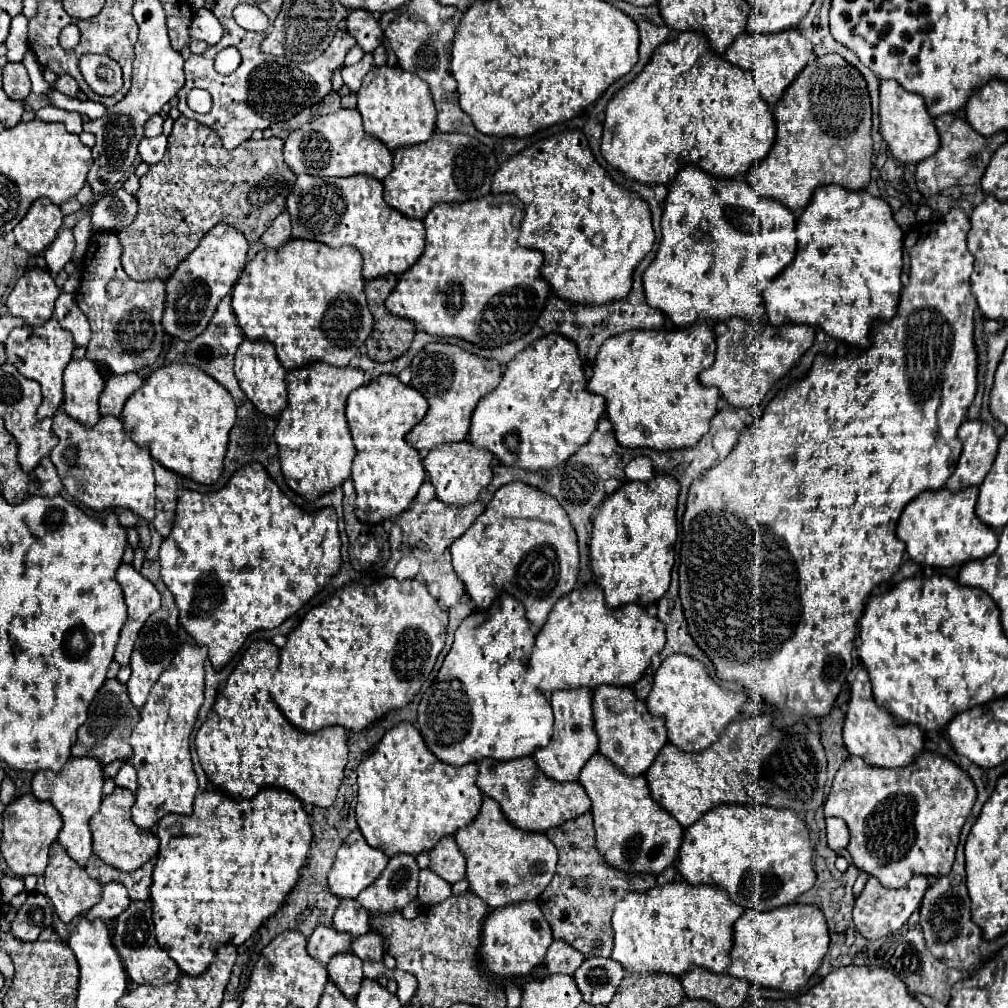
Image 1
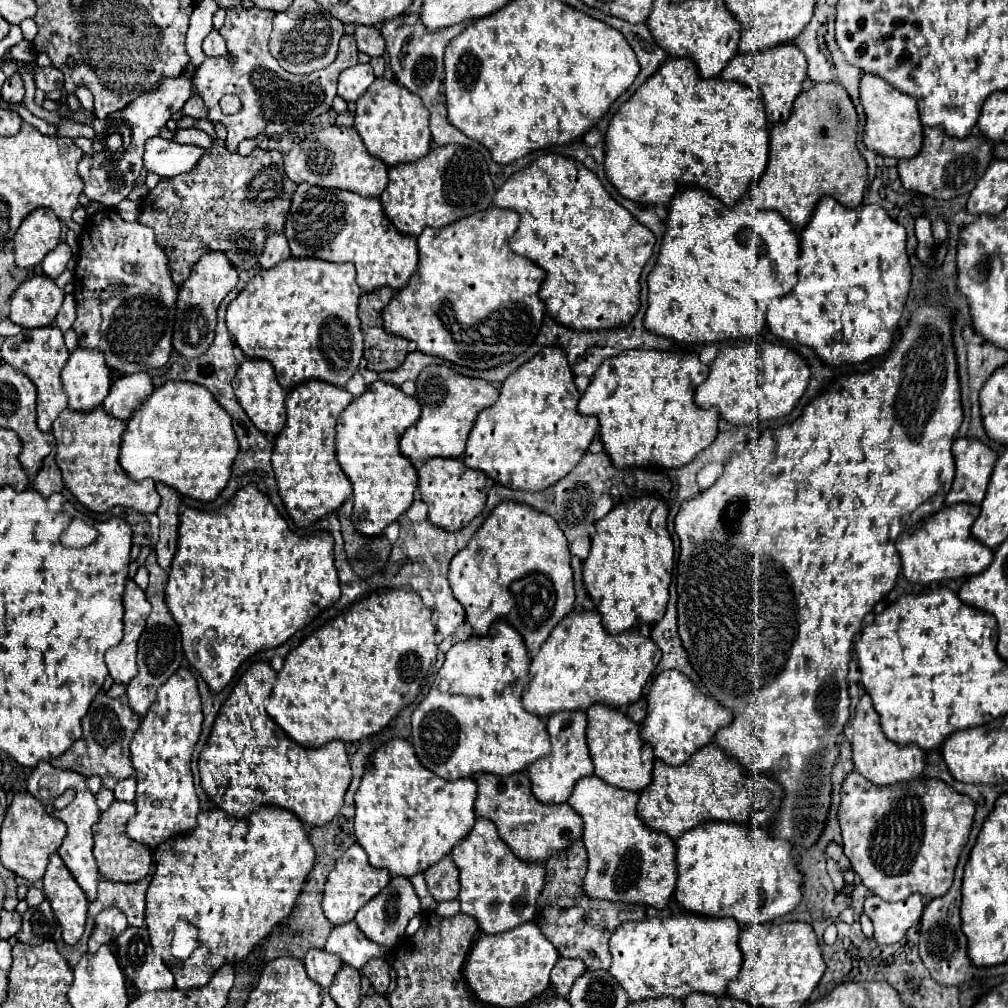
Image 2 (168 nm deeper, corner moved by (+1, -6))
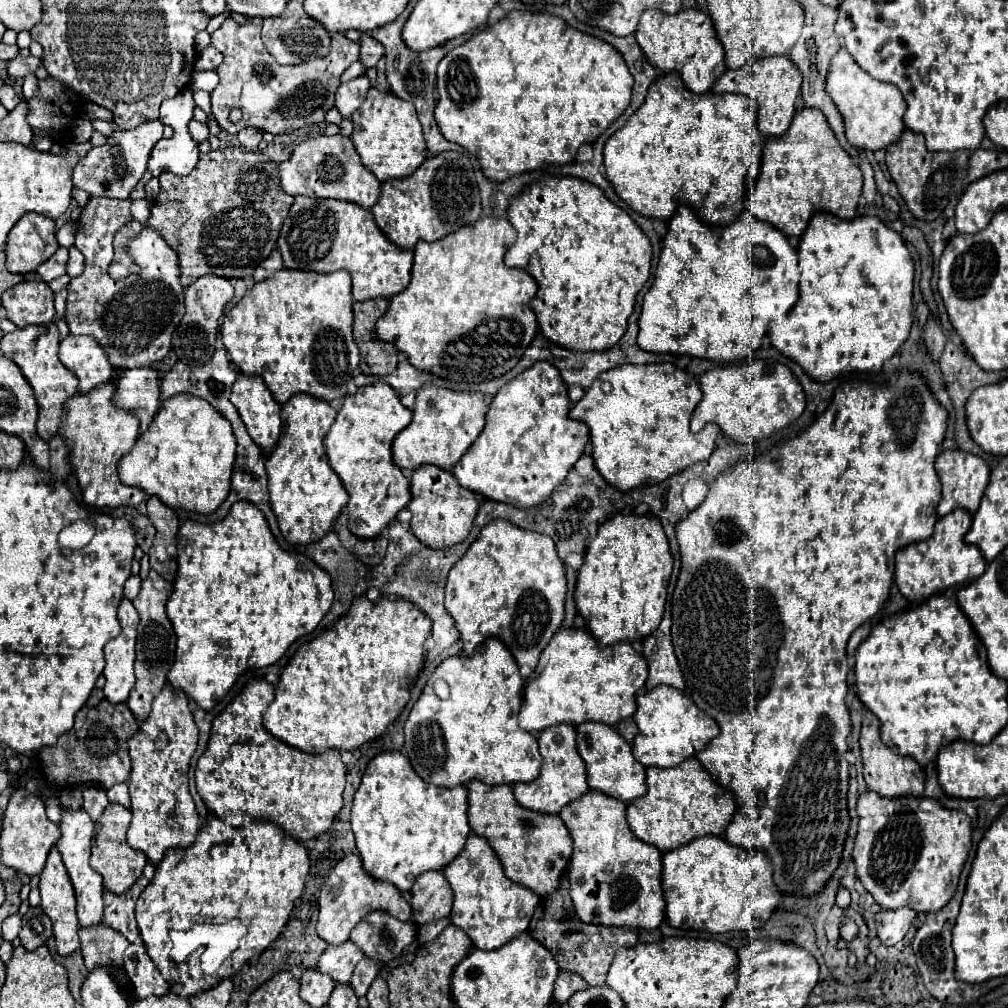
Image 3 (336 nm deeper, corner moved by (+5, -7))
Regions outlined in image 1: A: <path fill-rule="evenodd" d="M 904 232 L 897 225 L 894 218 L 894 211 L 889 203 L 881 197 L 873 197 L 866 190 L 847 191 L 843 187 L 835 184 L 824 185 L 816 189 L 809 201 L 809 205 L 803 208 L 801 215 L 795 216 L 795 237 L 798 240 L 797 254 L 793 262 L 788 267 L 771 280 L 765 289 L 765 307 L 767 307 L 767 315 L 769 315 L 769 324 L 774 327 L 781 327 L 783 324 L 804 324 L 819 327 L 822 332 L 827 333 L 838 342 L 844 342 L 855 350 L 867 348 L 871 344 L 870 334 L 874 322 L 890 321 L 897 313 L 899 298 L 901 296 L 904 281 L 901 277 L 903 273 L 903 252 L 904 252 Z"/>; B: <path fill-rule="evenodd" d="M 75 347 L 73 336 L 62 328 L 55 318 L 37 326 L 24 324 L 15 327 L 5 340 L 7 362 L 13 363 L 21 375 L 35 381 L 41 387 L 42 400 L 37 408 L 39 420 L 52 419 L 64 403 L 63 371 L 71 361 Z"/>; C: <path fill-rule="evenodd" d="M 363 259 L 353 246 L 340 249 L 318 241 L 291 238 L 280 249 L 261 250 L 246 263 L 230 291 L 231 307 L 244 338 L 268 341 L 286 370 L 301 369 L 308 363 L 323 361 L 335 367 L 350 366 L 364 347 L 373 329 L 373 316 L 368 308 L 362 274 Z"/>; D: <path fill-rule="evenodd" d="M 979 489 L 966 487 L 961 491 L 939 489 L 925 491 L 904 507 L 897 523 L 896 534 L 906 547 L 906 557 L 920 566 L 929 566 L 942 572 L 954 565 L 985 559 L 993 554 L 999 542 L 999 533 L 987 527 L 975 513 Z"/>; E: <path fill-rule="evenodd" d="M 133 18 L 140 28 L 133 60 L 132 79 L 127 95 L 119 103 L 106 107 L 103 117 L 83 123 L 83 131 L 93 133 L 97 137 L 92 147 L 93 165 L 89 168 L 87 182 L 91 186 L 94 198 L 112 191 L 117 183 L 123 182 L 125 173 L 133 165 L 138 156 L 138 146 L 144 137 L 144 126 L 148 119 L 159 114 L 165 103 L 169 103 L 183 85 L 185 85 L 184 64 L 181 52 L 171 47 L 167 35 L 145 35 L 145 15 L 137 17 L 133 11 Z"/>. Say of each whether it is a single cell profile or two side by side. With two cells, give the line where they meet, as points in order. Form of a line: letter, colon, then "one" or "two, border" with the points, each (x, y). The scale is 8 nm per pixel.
A: one
B: one
C: one
D: one
E: one

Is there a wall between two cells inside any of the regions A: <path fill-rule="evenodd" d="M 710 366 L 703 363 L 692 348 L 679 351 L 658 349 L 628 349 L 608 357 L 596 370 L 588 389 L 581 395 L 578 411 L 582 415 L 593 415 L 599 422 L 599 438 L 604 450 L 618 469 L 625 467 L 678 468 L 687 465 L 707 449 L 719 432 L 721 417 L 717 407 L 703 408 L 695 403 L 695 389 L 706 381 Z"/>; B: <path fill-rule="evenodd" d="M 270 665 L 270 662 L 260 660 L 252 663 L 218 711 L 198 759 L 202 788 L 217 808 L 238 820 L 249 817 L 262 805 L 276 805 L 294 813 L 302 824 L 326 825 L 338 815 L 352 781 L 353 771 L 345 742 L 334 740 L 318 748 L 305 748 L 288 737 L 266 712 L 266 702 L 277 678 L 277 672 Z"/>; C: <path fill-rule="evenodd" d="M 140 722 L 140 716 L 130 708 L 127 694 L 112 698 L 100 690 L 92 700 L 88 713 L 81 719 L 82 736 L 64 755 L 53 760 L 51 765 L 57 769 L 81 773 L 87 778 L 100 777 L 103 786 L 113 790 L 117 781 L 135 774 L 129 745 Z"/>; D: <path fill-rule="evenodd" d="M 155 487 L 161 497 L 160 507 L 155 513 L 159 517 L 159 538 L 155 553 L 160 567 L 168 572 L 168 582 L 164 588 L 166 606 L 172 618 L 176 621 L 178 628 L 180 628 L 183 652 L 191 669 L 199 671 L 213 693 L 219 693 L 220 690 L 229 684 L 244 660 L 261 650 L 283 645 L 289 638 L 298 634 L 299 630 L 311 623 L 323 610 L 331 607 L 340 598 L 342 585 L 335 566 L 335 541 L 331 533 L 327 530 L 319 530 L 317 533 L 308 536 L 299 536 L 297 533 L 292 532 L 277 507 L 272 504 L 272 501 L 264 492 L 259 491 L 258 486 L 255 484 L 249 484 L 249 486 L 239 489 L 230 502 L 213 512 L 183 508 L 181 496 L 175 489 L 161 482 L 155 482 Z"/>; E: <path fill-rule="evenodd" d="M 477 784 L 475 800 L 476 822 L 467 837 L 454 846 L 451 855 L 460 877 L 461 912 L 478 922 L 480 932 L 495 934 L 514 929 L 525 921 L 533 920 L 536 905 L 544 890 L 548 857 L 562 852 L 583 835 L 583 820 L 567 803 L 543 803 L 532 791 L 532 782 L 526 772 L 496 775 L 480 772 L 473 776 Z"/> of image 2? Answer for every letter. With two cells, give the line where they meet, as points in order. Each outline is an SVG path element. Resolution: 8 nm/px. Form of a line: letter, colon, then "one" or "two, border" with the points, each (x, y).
A: one
B: one
C: one
D: two, border (183, 508), (178, 514), (176, 547), (168, 572)
E: two, border (477, 816), (489, 818), (503, 842), (520, 858), (526, 861), (540, 861), (544, 863)

